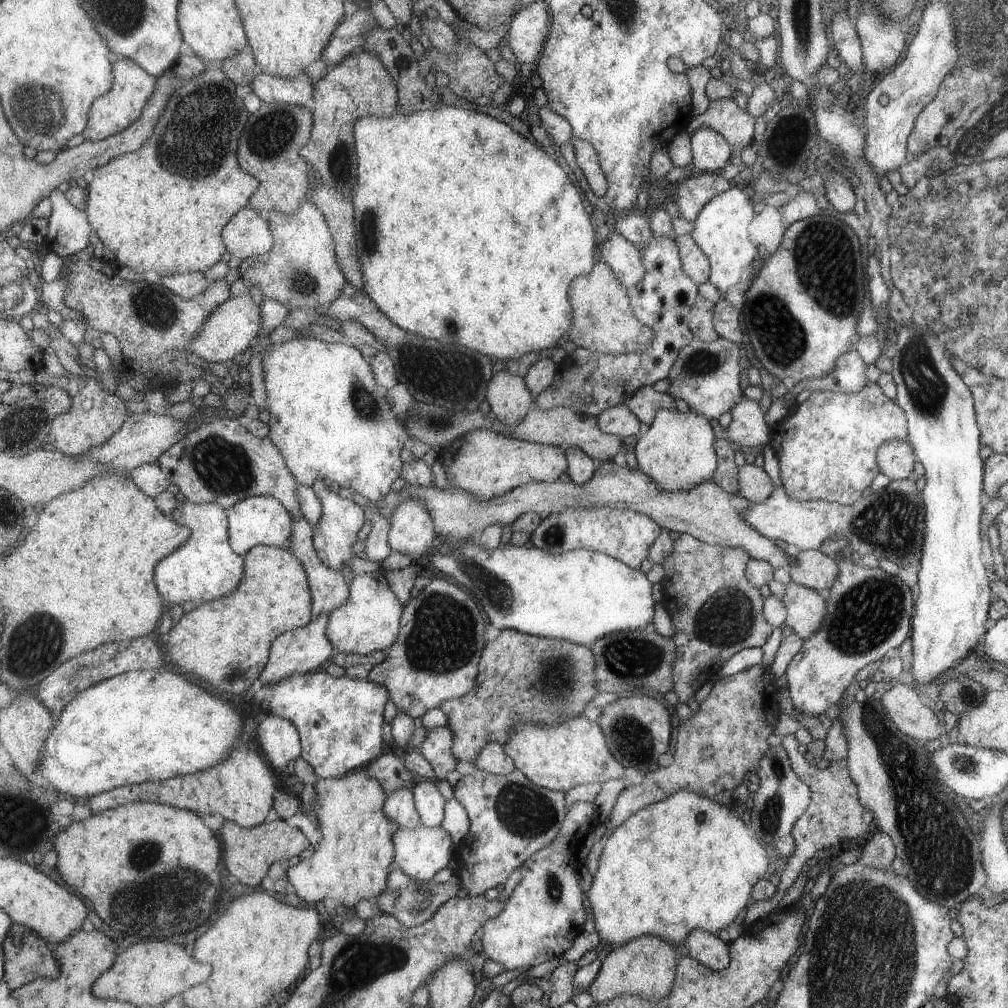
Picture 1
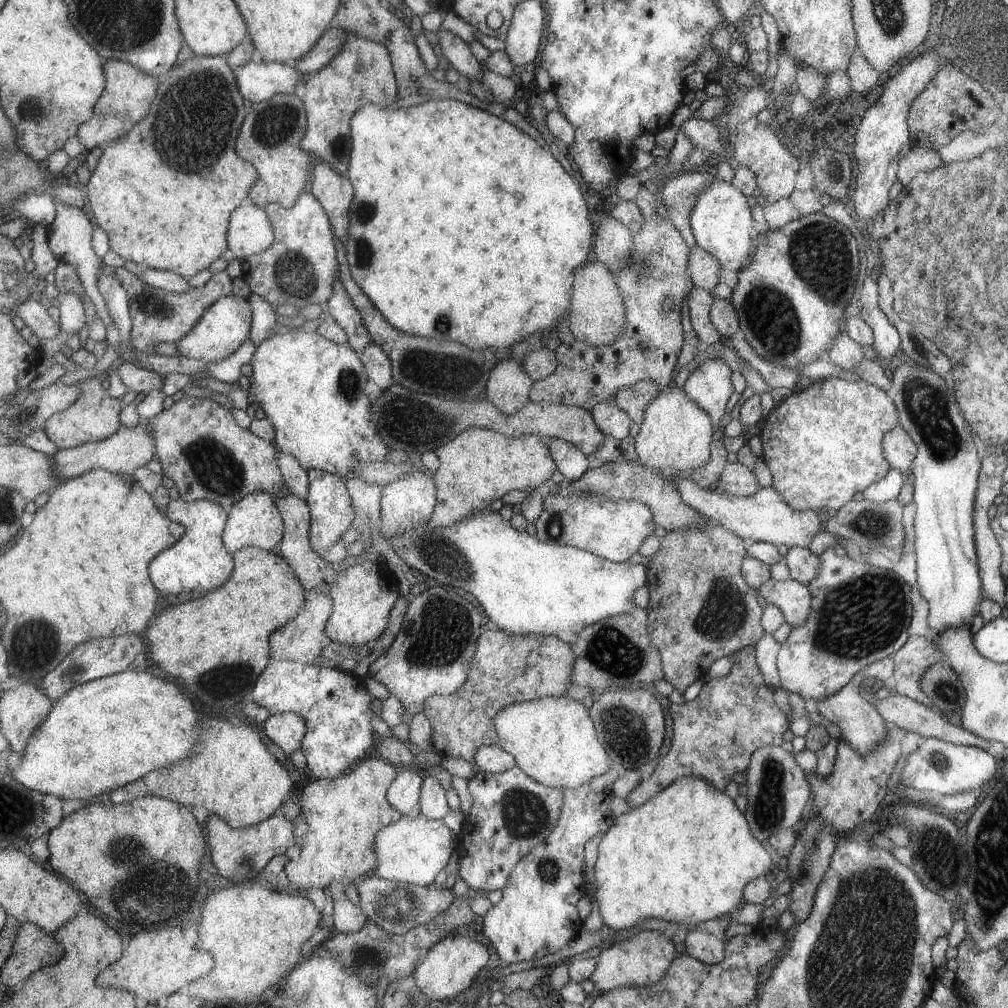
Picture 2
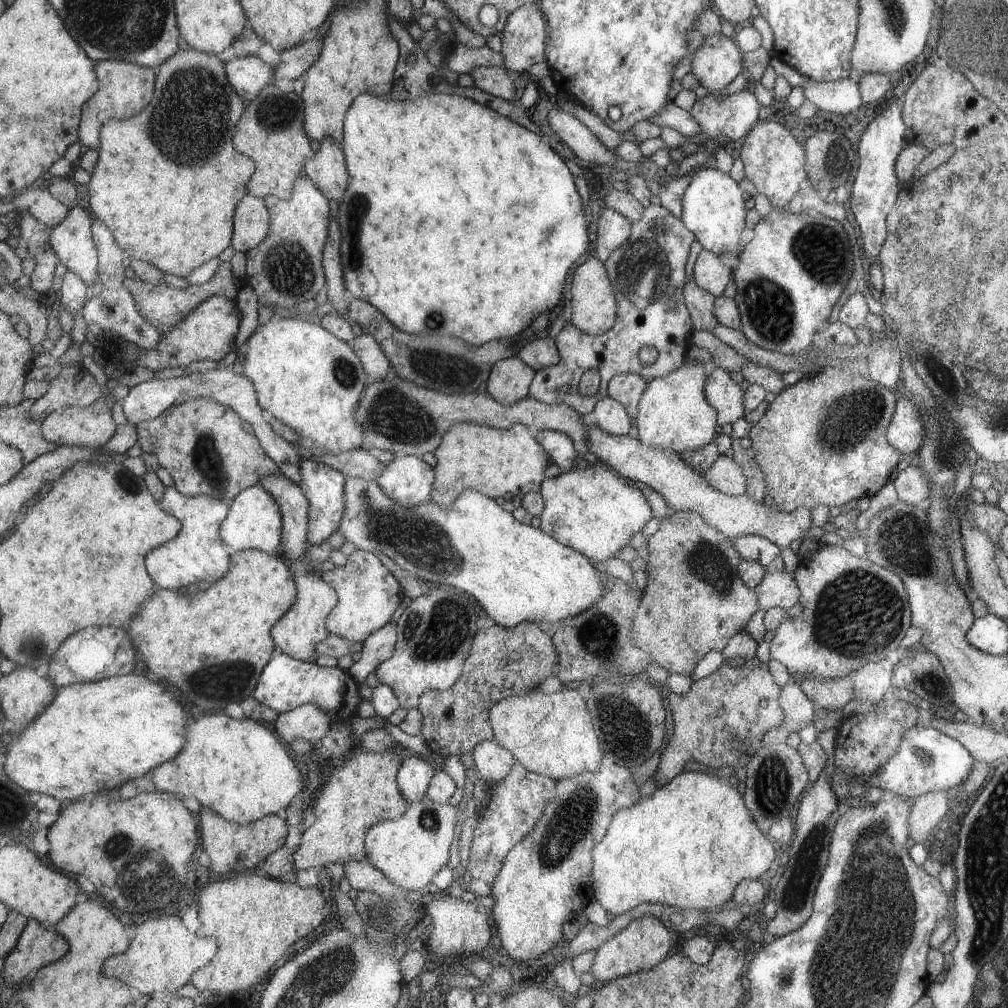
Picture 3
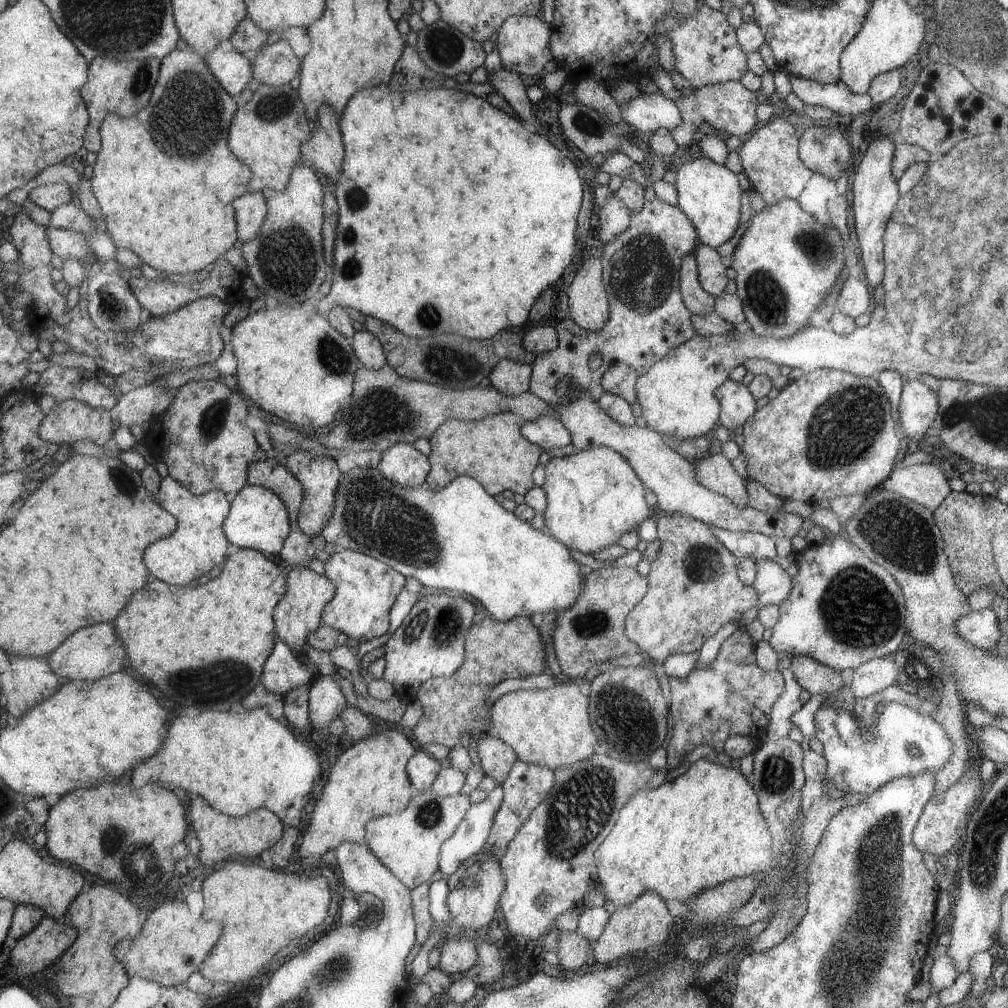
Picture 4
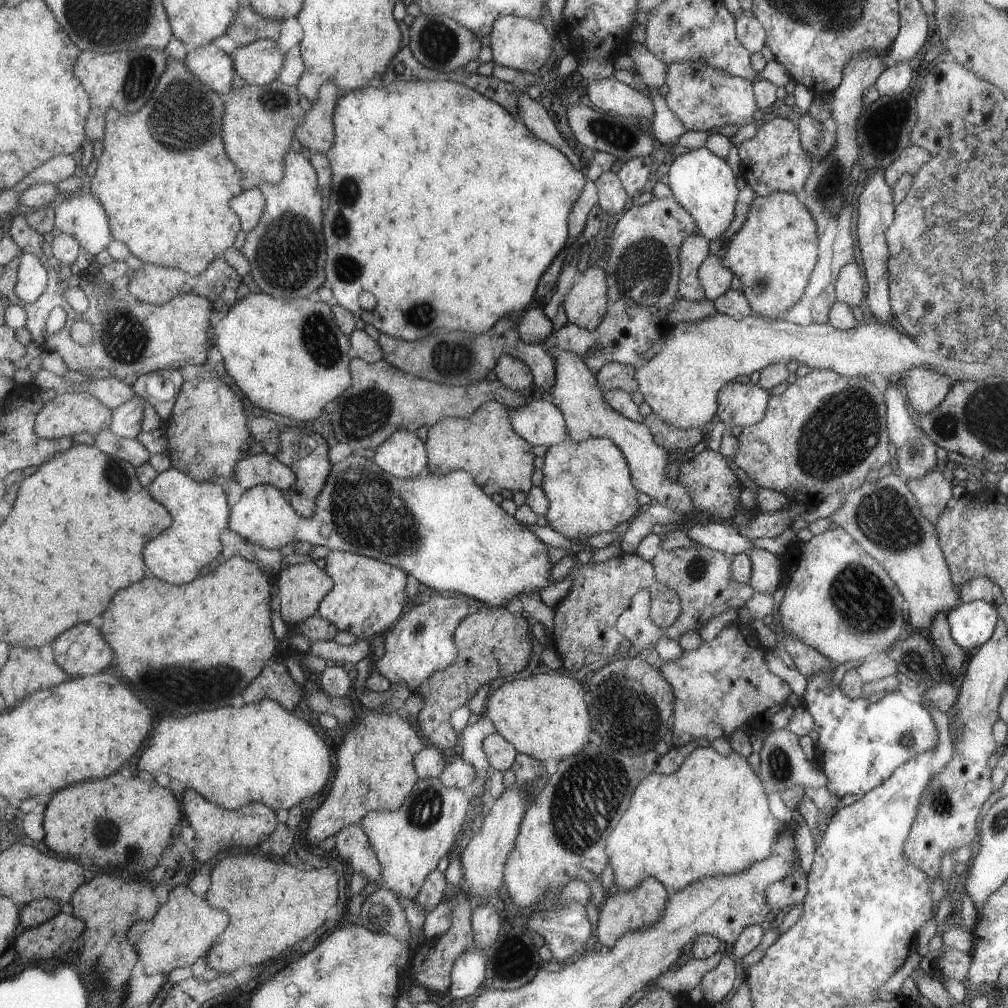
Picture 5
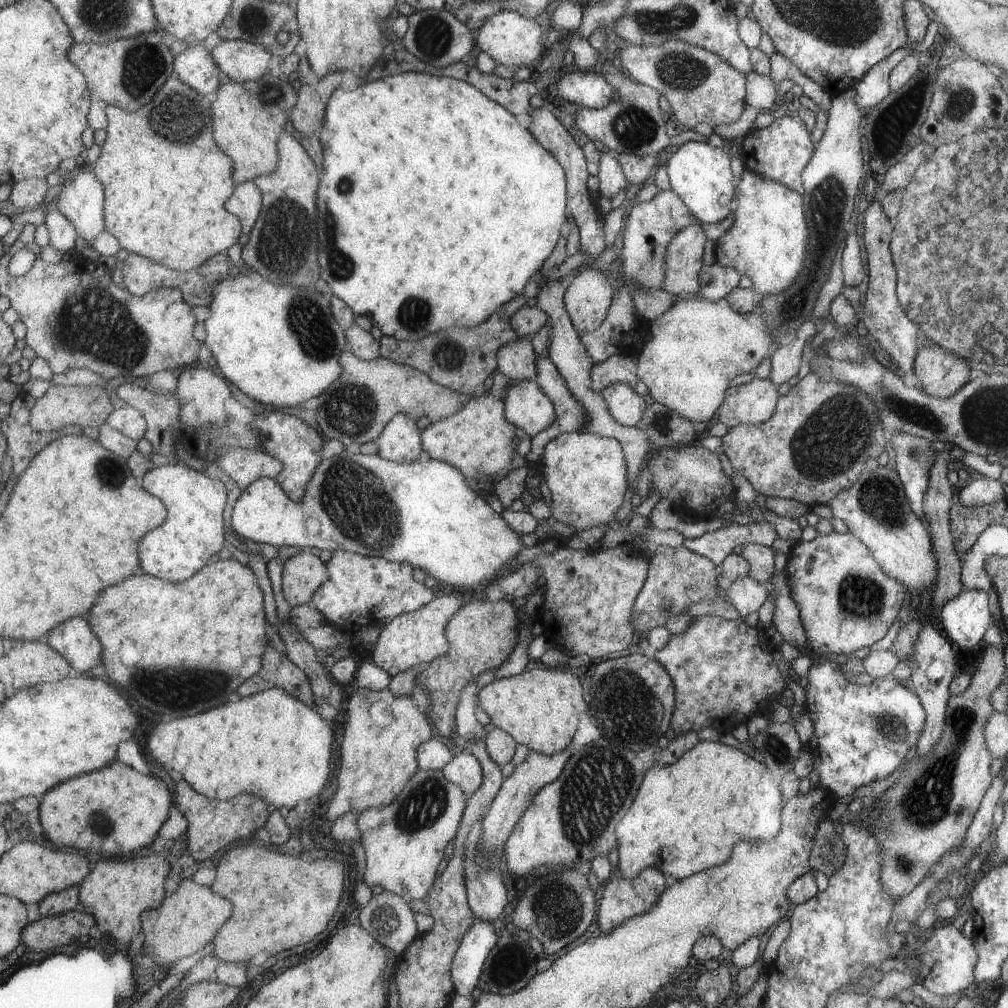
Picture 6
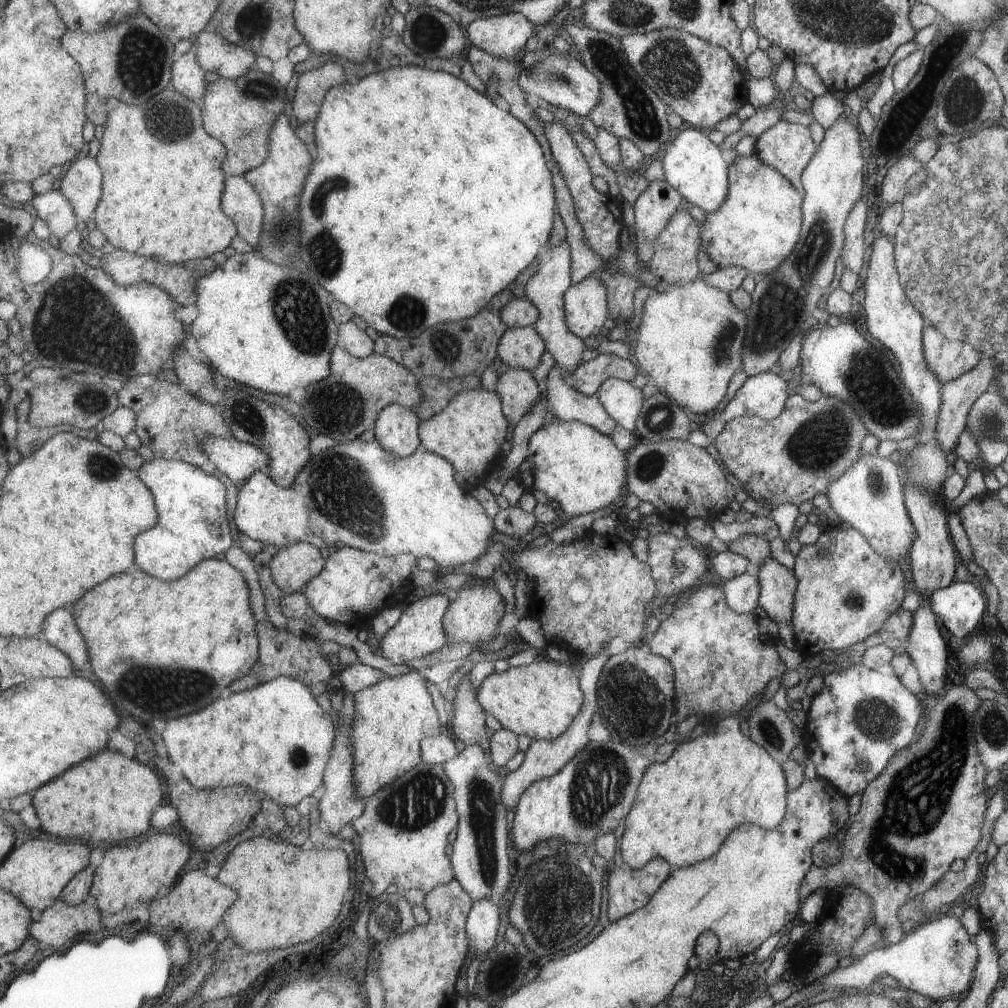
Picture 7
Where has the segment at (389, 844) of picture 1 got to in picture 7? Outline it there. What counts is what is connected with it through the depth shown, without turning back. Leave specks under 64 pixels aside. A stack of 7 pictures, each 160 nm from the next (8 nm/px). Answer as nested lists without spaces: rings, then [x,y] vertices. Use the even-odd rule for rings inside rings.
[[[411,670],[402,678],[387,677],[372,687],[354,693],[356,713],[350,739],[353,743],[353,772],[357,797],[367,800],[375,792],[382,790],[384,786],[417,768],[423,761],[422,743],[424,738],[440,735],[447,729],[441,722],[440,712],[437,710],[428,682],[422,672]]]

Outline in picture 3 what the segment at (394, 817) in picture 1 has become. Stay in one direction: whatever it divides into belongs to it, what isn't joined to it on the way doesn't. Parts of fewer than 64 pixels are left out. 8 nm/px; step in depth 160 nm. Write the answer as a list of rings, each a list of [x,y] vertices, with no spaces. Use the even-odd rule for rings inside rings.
[[[415,754],[405,757],[398,773],[398,782],[401,793],[410,804],[422,803],[427,798],[429,786],[437,770],[433,759]]]

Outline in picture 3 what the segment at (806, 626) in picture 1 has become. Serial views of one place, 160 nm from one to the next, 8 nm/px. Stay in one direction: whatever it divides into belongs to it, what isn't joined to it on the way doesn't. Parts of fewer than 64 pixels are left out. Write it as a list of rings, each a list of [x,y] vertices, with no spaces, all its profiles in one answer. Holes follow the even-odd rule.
[[[785,571],[765,572],[757,586],[753,588],[758,598],[758,609],[766,612],[769,608],[781,608],[783,611],[797,604],[799,590],[790,574]]]

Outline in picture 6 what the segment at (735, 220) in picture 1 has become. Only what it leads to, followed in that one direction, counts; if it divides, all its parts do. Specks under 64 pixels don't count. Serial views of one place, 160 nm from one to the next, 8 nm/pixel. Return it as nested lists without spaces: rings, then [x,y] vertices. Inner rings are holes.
[[[724,141],[724,146],[717,148],[704,142],[685,142],[669,156],[665,166],[670,190],[680,196],[695,219],[707,224],[719,222],[729,214],[729,202],[735,192],[729,170],[728,144],[729,141]]]

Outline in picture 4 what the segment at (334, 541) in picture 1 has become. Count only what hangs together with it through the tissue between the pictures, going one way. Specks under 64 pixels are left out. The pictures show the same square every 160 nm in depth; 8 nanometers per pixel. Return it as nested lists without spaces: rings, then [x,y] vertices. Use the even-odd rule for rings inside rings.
[[[303,449],[288,456],[287,468],[301,481],[305,489],[305,496],[298,518],[299,527],[310,537],[321,534],[333,518],[336,510],[337,489],[340,487],[340,480],[344,478],[344,473],[339,470],[339,466],[337,466],[333,457],[314,455]]]

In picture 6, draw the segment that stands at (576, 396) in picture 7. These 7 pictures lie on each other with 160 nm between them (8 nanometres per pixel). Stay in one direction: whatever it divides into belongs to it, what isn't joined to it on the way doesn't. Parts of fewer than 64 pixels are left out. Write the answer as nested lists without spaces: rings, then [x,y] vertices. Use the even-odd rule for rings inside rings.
[[[536,354],[535,382],[541,392],[552,401],[555,409],[555,419],[552,423],[529,440],[531,444],[537,444],[537,460],[539,460],[542,448],[552,438],[561,433],[581,430],[586,423],[586,413],[584,406],[569,392],[564,378],[548,357],[539,357]]]

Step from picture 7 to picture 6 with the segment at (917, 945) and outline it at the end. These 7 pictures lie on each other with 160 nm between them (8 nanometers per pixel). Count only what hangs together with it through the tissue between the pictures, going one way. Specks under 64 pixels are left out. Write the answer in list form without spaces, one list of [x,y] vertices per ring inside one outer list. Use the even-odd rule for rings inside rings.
[[[948,921],[936,924],[925,934],[927,943],[923,955],[917,957],[910,953],[910,956],[919,960],[919,965],[915,968],[915,972],[910,972],[907,968],[909,966],[906,965],[903,973],[911,973],[912,977],[914,974],[915,982],[937,996],[959,993],[974,982],[972,972],[978,956],[971,939],[964,938],[961,931],[956,930]]]

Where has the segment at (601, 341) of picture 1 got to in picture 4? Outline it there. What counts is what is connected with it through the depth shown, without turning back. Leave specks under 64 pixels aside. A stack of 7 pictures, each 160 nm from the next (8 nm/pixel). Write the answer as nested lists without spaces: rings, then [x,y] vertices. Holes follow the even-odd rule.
[[[589,257],[571,280],[568,292],[568,318],[583,332],[601,330],[608,322],[607,289],[603,283],[603,262]]]

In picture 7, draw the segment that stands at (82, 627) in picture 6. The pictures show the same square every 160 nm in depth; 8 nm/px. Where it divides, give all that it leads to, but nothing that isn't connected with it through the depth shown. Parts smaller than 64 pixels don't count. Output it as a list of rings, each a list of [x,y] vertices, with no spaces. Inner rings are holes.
[[[63,608],[53,612],[53,616],[49,616],[49,620],[45,622],[42,632],[47,641],[71,657],[76,670],[83,668],[89,662],[89,646],[77,628],[71,610]]]

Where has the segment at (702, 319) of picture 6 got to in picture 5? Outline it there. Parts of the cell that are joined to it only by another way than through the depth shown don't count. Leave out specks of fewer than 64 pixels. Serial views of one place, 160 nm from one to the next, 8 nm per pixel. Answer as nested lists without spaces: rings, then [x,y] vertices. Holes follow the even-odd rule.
[[[715,313],[710,319],[696,323],[677,323],[668,332],[667,339],[661,350],[643,367],[634,370],[637,390],[643,397],[645,404],[652,412],[668,425],[678,429],[699,428],[713,420],[715,416],[715,398],[725,383],[733,381],[735,376],[746,374],[749,376],[756,370],[761,370],[771,363],[786,365],[795,359],[799,365],[809,366],[812,369],[827,369],[846,377],[865,377],[879,374],[883,378],[898,379],[911,367],[931,369],[949,377],[952,382],[980,381],[991,376],[995,370],[985,363],[964,363],[947,356],[941,356],[933,351],[926,351],[917,346],[906,334],[893,329],[889,323],[881,321],[857,323],[853,328],[842,331],[833,328],[828,323],[813,323],[804,327],[781,319],[765,320],[755,314],[735,320],[733,317]]]

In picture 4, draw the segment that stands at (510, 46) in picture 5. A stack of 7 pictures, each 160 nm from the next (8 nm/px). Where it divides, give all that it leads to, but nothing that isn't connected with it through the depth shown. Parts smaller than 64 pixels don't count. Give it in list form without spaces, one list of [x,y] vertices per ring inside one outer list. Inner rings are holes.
[[[510,16],[498,30],[497,47],[503,66],[518,75],[537,74],[552,55],[549,28],[535,16]]]

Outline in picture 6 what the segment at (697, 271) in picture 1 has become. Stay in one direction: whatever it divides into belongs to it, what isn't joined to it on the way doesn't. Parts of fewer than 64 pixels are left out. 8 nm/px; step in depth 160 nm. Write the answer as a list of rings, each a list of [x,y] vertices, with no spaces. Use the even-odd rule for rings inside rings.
[[[717,263],[705,265],[700,270],[700,291],[698,294],[710,301],[723,298],[739,282],[736,269],[717,266]]]

